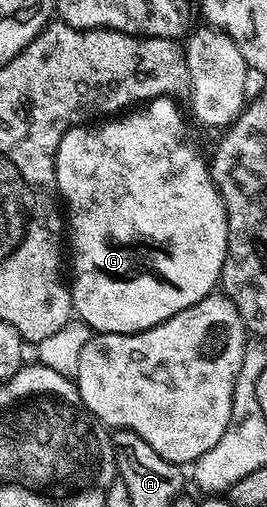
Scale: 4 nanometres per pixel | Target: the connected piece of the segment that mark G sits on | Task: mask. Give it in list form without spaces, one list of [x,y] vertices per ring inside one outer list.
[[[170,97],[151,99],[121,117],[114,117],[97,125],[73,127],[71,131],[64,133],[58,146],[54,158],[54,176],[58,178],[58,193],[68,212],[68,251],[69,254],[70,251],[74,254],[74,283],[72,279],[69,284],[70,298],[74,300],[73,314],[88,324],[91,332],[132,335],[136,331],[147,331],[149,327],[155,327],[165,319],[171,319],[176,313],[196,305],[219,286],[222,278],[222,266],[226,260],[226,207],[222,204],[222,194],[218,192],[218,186],[214,184],[207,156],[205,159],[198,152],[197,145],[190,140],[186,119],[174,103],[177,102]]]

